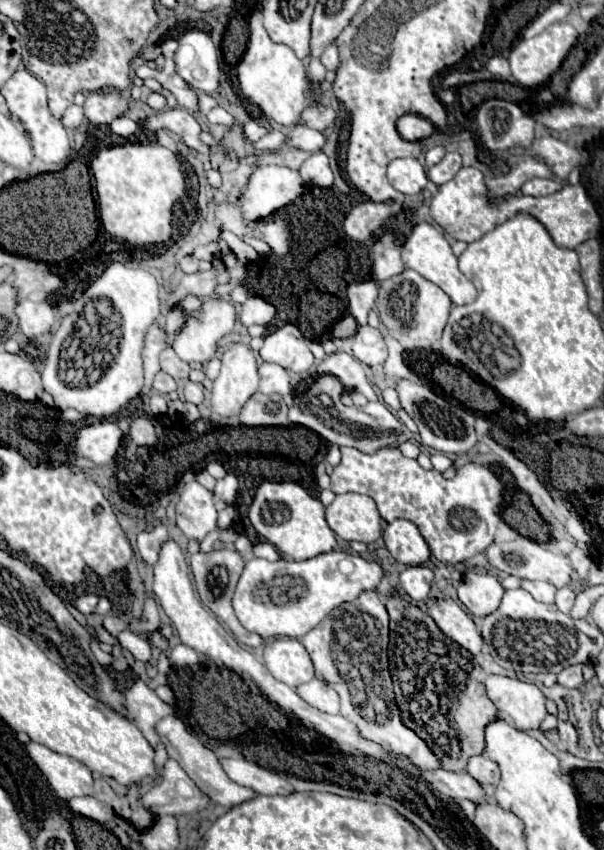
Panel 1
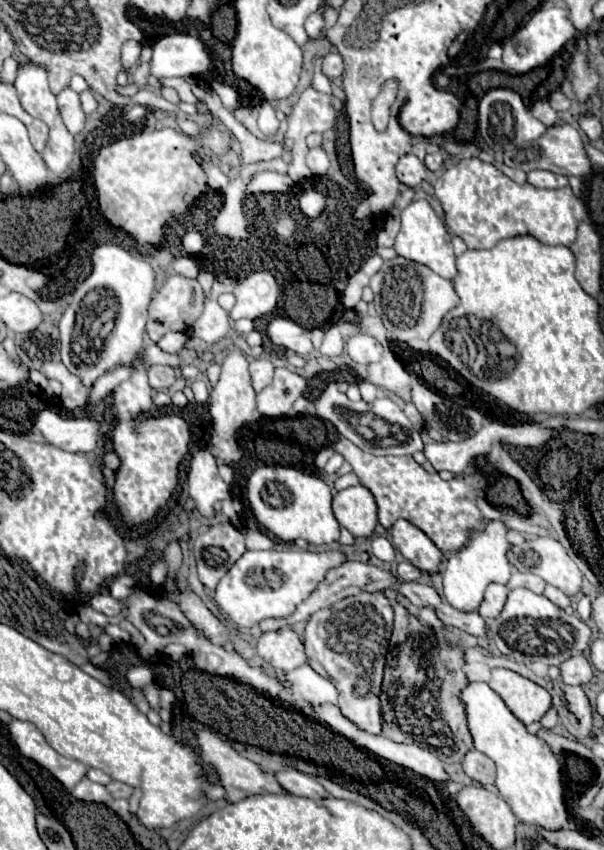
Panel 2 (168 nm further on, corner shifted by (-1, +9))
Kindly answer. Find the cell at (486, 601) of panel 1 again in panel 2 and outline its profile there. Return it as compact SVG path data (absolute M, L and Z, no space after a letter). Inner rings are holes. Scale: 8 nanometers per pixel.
M490 584L486 588L486 594L484 594L484 600L478 608L478 614L482 618L496 618L500 616L504 604L506 604L506 598L508 598L508 588L502 586L502 584Z

